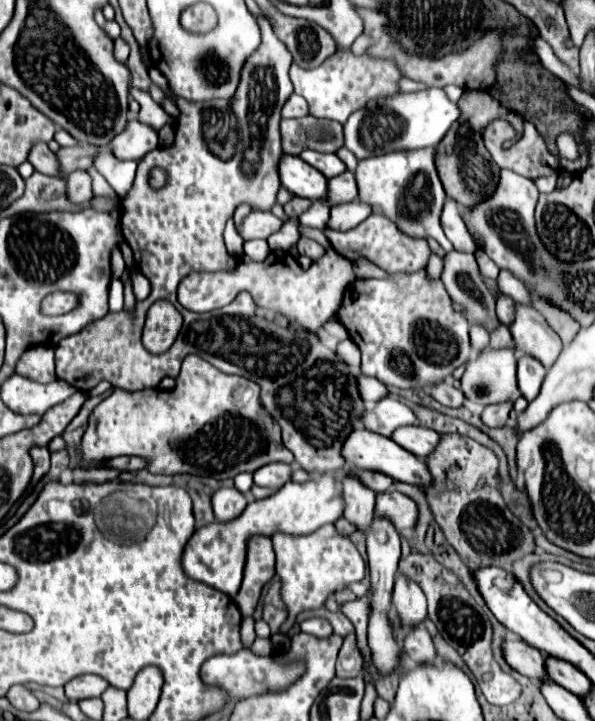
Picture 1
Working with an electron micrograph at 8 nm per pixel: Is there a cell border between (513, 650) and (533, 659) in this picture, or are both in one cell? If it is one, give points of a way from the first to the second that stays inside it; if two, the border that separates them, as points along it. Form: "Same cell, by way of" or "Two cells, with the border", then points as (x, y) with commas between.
Same cell, by way of (522, 661)

